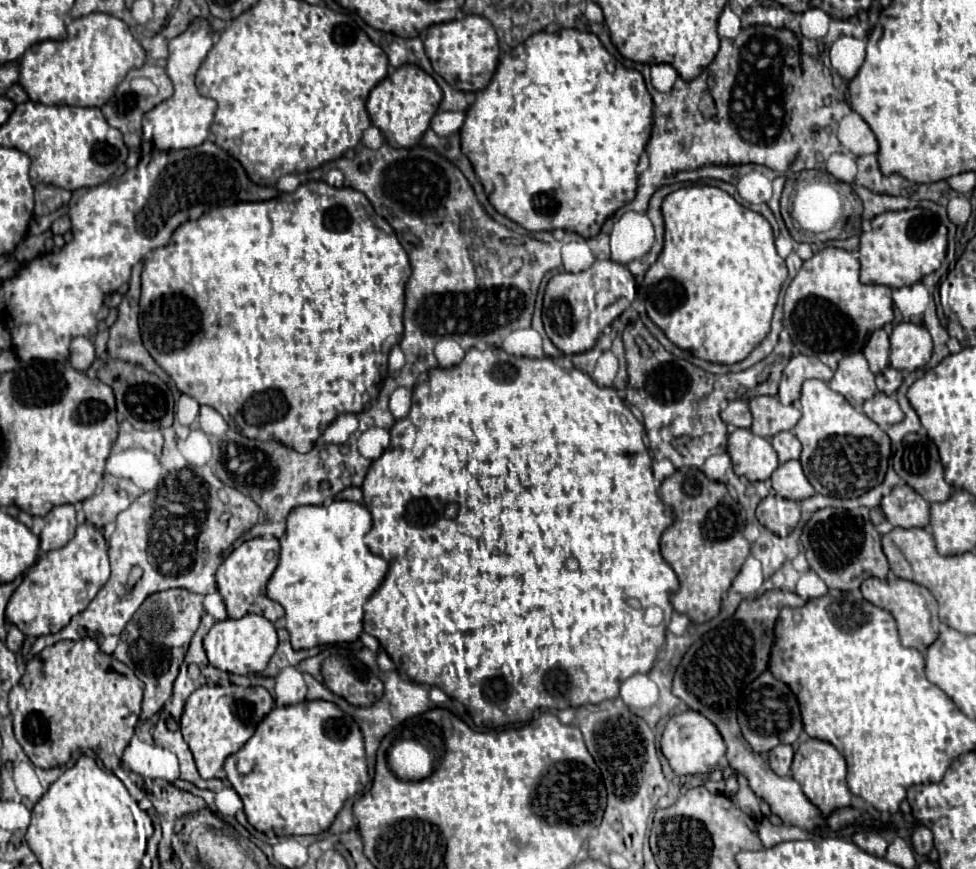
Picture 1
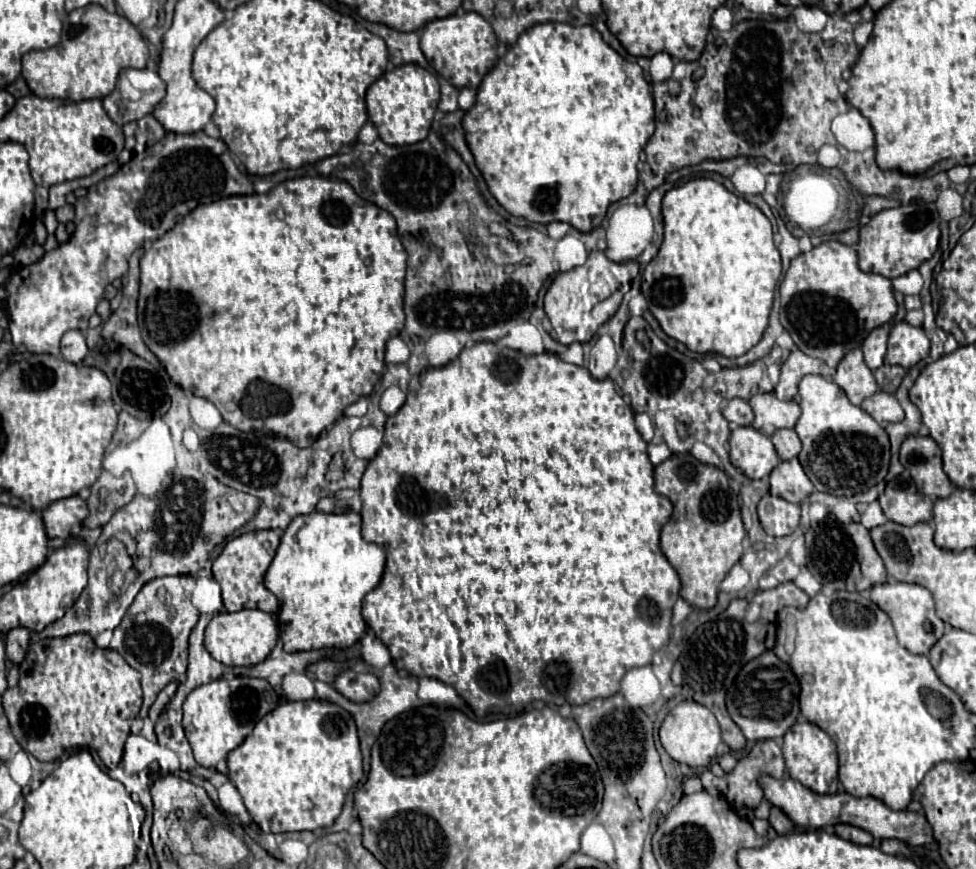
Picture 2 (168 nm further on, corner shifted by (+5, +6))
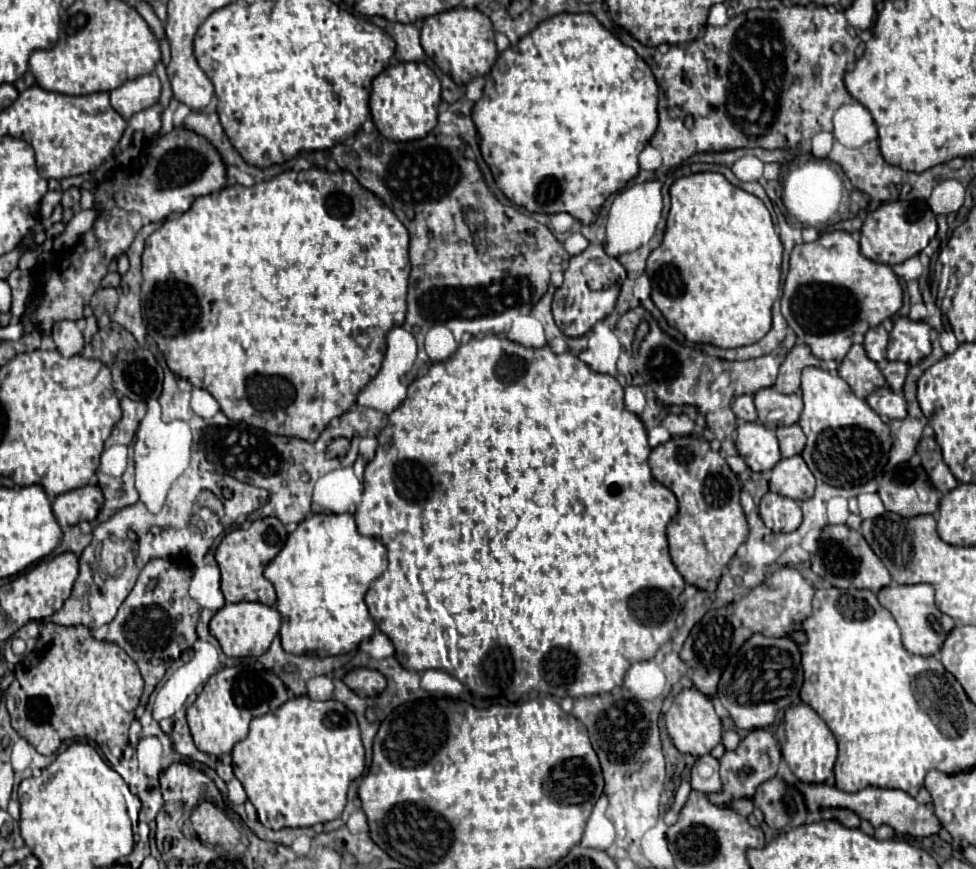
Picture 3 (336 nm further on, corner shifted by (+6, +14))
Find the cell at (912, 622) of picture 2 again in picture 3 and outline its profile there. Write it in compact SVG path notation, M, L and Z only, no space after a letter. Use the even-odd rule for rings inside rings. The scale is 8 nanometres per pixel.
M891 584L891 586L883 588L877 596L879 596L879 602L893 614L895 622L899 624L901 636L903 636L903 646L911 654L937 656L941 652L941 646L947 640L949 632L957 626L953 618L949 618L935 606L933 586L929 586L929 584L911 584L911 586Z

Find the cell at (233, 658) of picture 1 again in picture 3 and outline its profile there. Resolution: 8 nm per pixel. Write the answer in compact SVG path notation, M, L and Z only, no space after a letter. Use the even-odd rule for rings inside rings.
M237 602L237 604L225 604L213 618L211 618L211 634L219 640L223 652L227 656L261 656L269 650L273 638L279 634L281 628L281 614L265 606L261 602Z

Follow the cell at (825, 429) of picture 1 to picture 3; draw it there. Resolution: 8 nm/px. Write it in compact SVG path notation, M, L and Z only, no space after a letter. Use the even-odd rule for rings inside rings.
M813 366L803 370L801 390L805 408L799 426L807 436L801 456L813 476L831 486L853 488L867 484L881 474L889 458L891 436L889 426L871 410L871 406L857 398L843 378Z

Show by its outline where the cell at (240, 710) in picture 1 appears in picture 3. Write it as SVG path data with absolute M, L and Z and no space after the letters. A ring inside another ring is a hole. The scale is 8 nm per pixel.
M223 668L205 684L193 706L187 710L187 722L195 746L205 754L229 754L237 742L247 738L249 722L255 716L263 716L289 700L289 692L281 678L271 670L249 668ZM253 712L253 714L251 714Z

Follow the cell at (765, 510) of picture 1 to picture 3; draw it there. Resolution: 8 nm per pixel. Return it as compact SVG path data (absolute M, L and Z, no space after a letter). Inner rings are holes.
M767 492L761 498L759 514L767 528L773 532L793 532L801 524L801 508L795 500L775 492Z

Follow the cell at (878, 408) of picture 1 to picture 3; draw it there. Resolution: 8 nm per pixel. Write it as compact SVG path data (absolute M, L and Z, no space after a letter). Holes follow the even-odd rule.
M883 386L881 390L875 390L869 394L867 404L885 418L905 418L907 416L907 402L903 394L893 392L889 386Z

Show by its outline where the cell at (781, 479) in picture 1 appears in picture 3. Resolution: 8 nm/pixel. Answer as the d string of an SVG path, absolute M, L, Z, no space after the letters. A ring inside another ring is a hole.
M801 456L783 458L771 470L769 488L791 500L807 500L815 492L815 476Z

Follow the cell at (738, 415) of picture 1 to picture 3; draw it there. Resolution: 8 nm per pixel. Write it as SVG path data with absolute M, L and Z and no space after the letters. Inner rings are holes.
M753 396L735 398L731 408L733 408L733 412L739 420L745 420L745 422L755 422L757 420L757 410L755 410L755 404L753 404Z

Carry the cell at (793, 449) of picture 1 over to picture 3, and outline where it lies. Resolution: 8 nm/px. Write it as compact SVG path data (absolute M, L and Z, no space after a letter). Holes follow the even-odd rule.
M799 424L777 428L777 438L779 438L783 458L791 458L795 454L801 454L805 448L805 434Z

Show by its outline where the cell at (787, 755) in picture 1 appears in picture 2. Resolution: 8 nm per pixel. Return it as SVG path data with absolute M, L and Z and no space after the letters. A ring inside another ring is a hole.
M774 740L756 742L752 752L736 764L732 774L728 774L728 802L734 808L754 810L764 796L762 788L756 782L762 774L770 774L776 778L784 776L782 750Z

